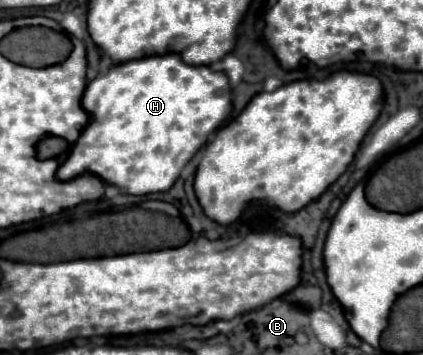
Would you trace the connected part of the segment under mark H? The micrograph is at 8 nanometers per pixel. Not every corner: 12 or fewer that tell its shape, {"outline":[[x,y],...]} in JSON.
{"outline":[[177,53],[87,85],[57,179],[171,189],[230,120],[225,73]]}

